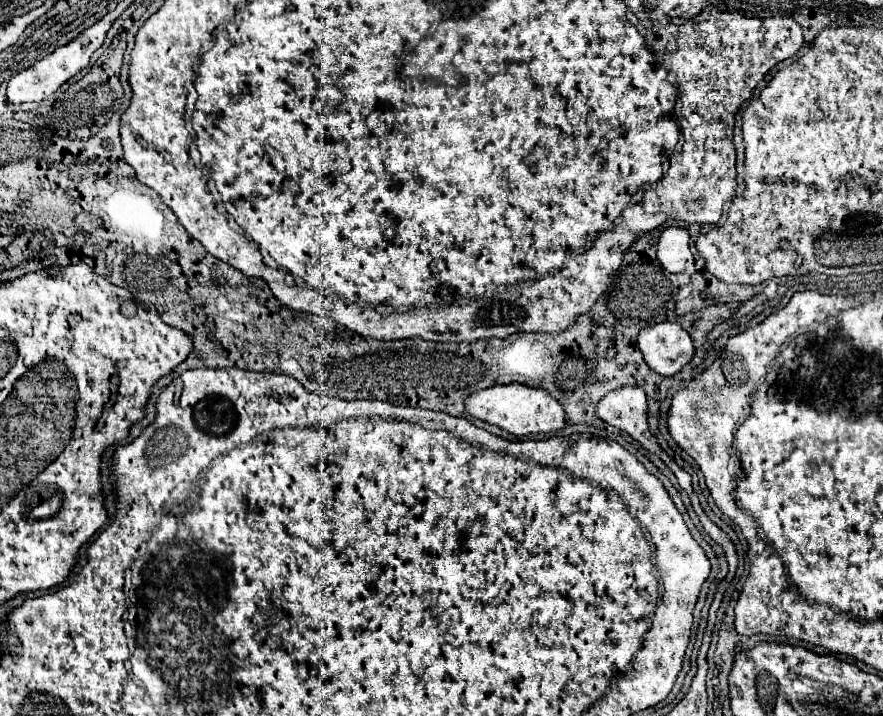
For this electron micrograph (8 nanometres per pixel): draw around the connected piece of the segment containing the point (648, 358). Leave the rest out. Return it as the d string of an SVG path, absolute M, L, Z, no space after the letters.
M673 322L647 326L637 340L647 366L661 376L677 374L695 354L691 336Z

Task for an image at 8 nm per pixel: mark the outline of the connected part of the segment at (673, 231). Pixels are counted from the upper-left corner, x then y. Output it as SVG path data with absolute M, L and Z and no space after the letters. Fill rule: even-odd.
M683 226L663 228L657 244L657 260L667 272L687 272L695 266L689 248L689 232Z

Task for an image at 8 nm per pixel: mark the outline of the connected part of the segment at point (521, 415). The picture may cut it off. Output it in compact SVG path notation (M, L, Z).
M505 384L505 386L491 386L487 390L475 392L465 400L465 410L487 424L493 424L509 434L515 436L529 436L539 432L555 432L565 426L565 412L563 406L551 398L545 390L529 388L523 384Z

